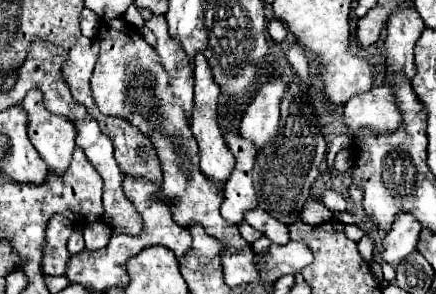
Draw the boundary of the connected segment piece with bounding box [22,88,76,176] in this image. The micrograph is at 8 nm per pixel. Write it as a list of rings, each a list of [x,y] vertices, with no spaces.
[[[36,88],[24,96],[22,106],[28,114],[28,136],[34,148],[48,164],[48,170],[52,174],[64,174],[70,166],[74,150],[74,124],[62,116],[48,112],[42,104],[42,92]]]

